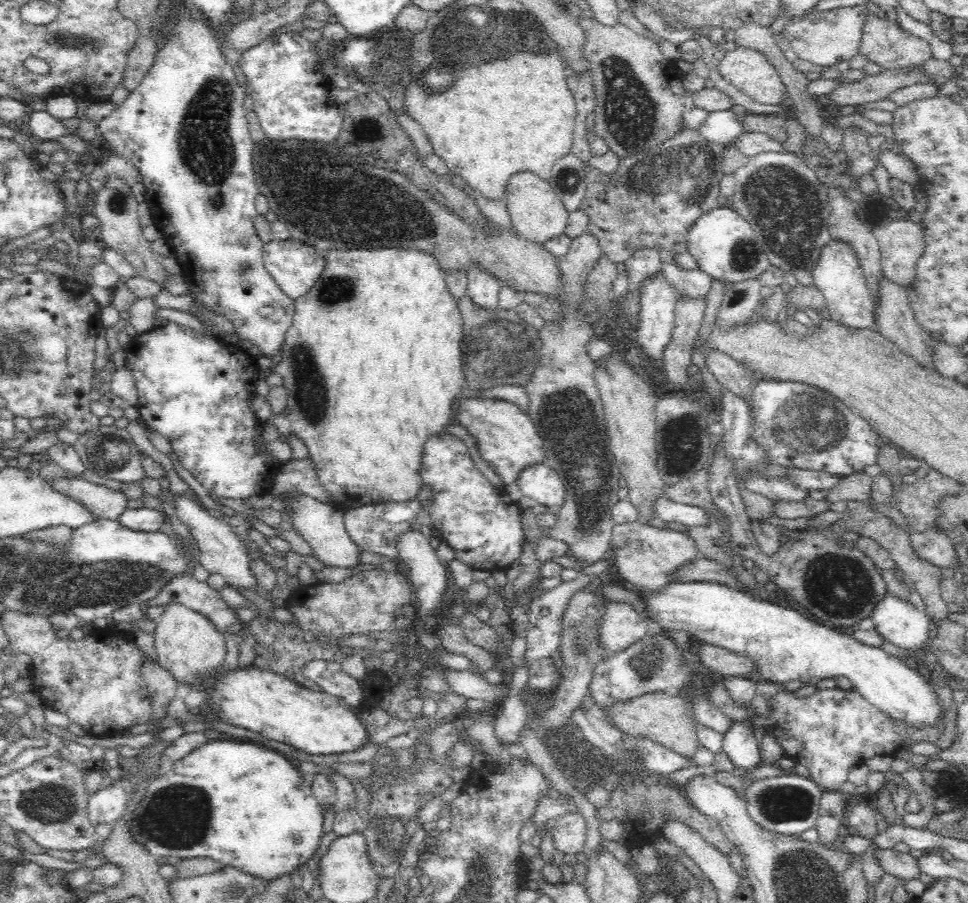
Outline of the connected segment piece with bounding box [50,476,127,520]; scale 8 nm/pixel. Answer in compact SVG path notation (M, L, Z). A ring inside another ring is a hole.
M56 476L51 486L78 501L96 513L98 518L117 520L126 510L127 497L122 491L112 490L100 484L93 484L81 477Z

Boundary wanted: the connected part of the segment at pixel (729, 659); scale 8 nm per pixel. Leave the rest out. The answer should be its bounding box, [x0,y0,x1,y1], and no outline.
[695,642,753,677]

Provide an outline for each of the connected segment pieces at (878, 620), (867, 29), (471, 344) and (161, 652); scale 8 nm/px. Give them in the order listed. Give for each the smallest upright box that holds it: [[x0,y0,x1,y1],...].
[[871,591,930,650],[860,15,933,69],[457,295,542,389],[153,602,224,688]]

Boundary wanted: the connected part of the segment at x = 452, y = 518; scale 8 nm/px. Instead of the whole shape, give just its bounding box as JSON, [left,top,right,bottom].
[420,432,527,570]

